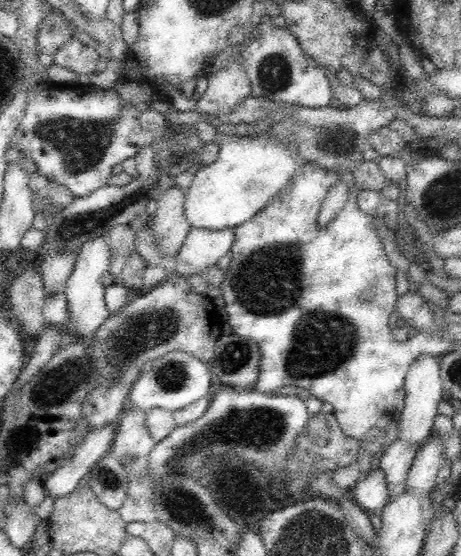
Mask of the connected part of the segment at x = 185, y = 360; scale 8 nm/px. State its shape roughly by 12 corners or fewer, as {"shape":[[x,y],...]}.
{"shape":[[172,351],[141,373],[128,401],[176,412],[208,396],[211,368]]}

